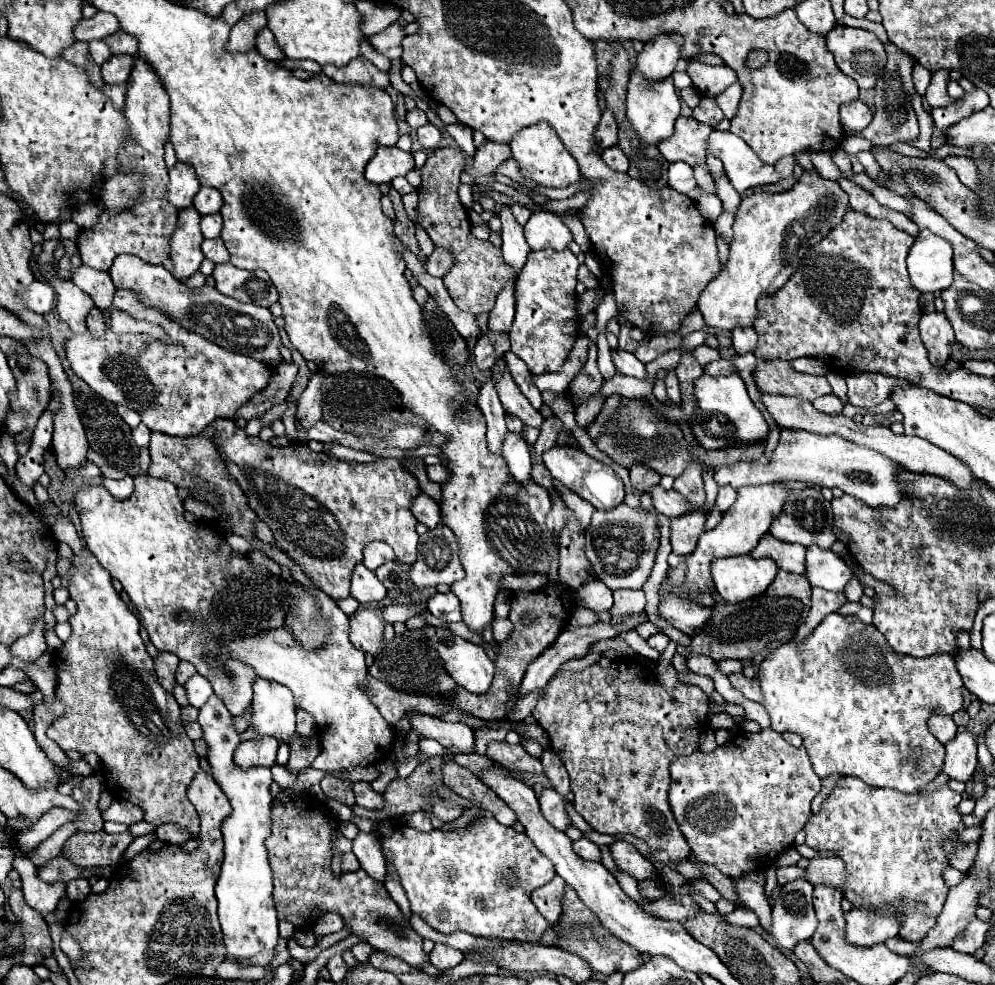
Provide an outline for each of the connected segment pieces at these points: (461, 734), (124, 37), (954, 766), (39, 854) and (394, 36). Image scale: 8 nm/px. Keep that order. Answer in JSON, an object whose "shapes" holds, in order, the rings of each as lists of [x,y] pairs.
{"shapes":[[[[406,712],[406,716],[410,720],[410,728],[416,730],[422,738],[432,738],[440,742],[444,748],[456,746],[462,748],[460,752],[472,752],[474,734],[466,724],[450,724],[440,718],[418,712]]],[[[114,32],[108,38],[104,38],[104,42],[110,46],[112,54],[132,54],[132,56],[136,56],[136,48],[138,48],[136,38],[132,38],[126,32]]],[[[970,732],[958,734],[952,742],[946,744],[946,758],[942,774],[960,782],[968,782],[976,770],[976,740]]],[[[68,822],[62,825],[56,832],[44,840],[33,853],[34,858],[30,858],[35,865],[51,860],[59,856],[62,851],[64,842],[70,836],[77,832],[77,827],[74,822]]],[[[390,24],[386,30],[370,36],[370,44],[376,52],[380,52],[382,56],[386,56],[388,60],[398,60],[400,54],[402,54],[402,38],[404,38],[404,32],[402,32],[402,26],[398,24]]]]}

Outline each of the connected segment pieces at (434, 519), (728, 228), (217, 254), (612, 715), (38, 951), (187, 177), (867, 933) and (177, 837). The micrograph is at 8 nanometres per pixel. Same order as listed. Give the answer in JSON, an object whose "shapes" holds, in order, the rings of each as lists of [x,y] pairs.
{"shapes":[[[[422,492],[412,500],[412,508],[410,510],[416,516],[416,520],[422,522],[422,524],[426,524],[428,528],[436,528],[438,524],[442,524],[438,502],[432,500],[430,496],[422,494]]],[[[722,212],[722,216],[714,222],[714,230],[718,234],[722,234],[726,244],[730,244],[730,240],[732,240],[732,222],[734,222],[734,218],[728,216],[728,212]]],[[[212,238],[212,240],[204,240],[202,242],[202,252],[208,260],[212,260],[214,264],[224,264],[230,262],[230,254],[222,242],[222,238]]],[[[618,662],[610,668],[592,664],[582,672],[562,672],[552,678],[532,716],[546,730],[550,748],[570,774],[576,812],[600,834],[616,836],[618,832],[630,832],[644,840],[650,848],[650,860],[676,870],[678,862],[690,858],[690,848],[668,806],[668,768],[670,762],[698,750],[698,738],[708,720],[708,706],[710,700],[698,686],[680,684],[668,692],[654,678],[652,670],[642,668],[638,662]]],[[[14,890],[8,898],[8,904],[12,912],[18,916],[18,924],[22,926],[24,938],[26,938],[24,950],[16,954],[14,960],[26,966],[36,966],[36,964],[42,964],[44,958],[54,956],[54,946],[52,946],[52,938],[48,932],[48,924],[38,910],[26,904],[22,890]]],[[[176,162],[170,168],[168,200],[176,208],[188,208],[188,206],[192,206],[192,200],[194,200],[198,190],[200,190],[200,182],[196,180],[196,174],[190,170],[190,166]]],[[[852,908],[844,914],[848,942],[856,946],[872,946],[898,936],[902,916],[888,916],[886,912],[876,912],[872,908]]],[[[172,823],[157,827],[155,833],[159,840],[163,840],[169,844],[180,845],[192,838],[192,835],[188,831],[182,830],[178,825]]]]}

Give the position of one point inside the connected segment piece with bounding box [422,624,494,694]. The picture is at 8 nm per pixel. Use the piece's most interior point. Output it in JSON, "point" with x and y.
{"point":[468,664]}

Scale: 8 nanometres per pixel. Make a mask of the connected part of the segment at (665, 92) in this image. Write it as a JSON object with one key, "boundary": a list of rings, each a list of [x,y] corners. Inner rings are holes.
{"boundary":[[[634,68],[630,74],[630,84],[628,84],[628,96],[626,96],[626,104],[628,104],[628,120],[632,122],[632,128],[636,128],[638,136],[648,142],[648,144],[658,144],[662,138],[672,136],[674,130],[674,120],[680,116],[680,98],[676,94],[672,76],[660,80],[660,82],[652,82],[646,80],[644,76],[640,76],[640,72]]]}

